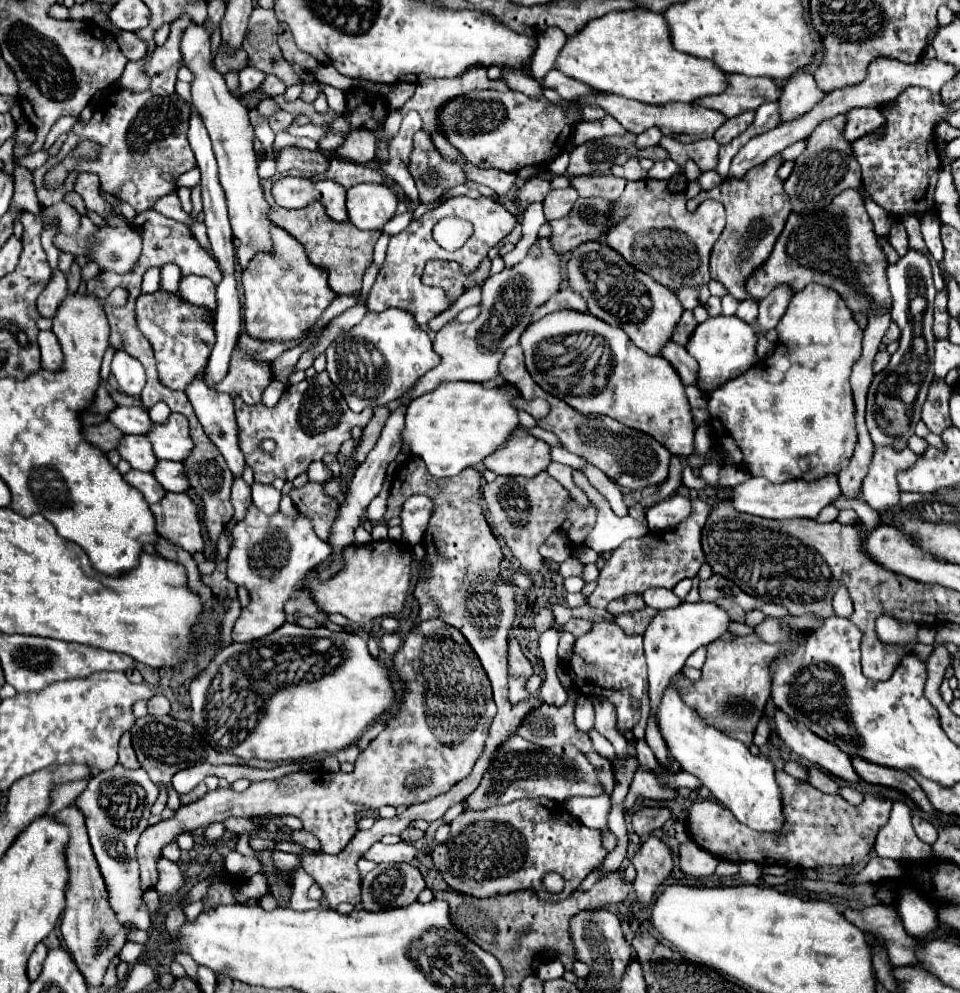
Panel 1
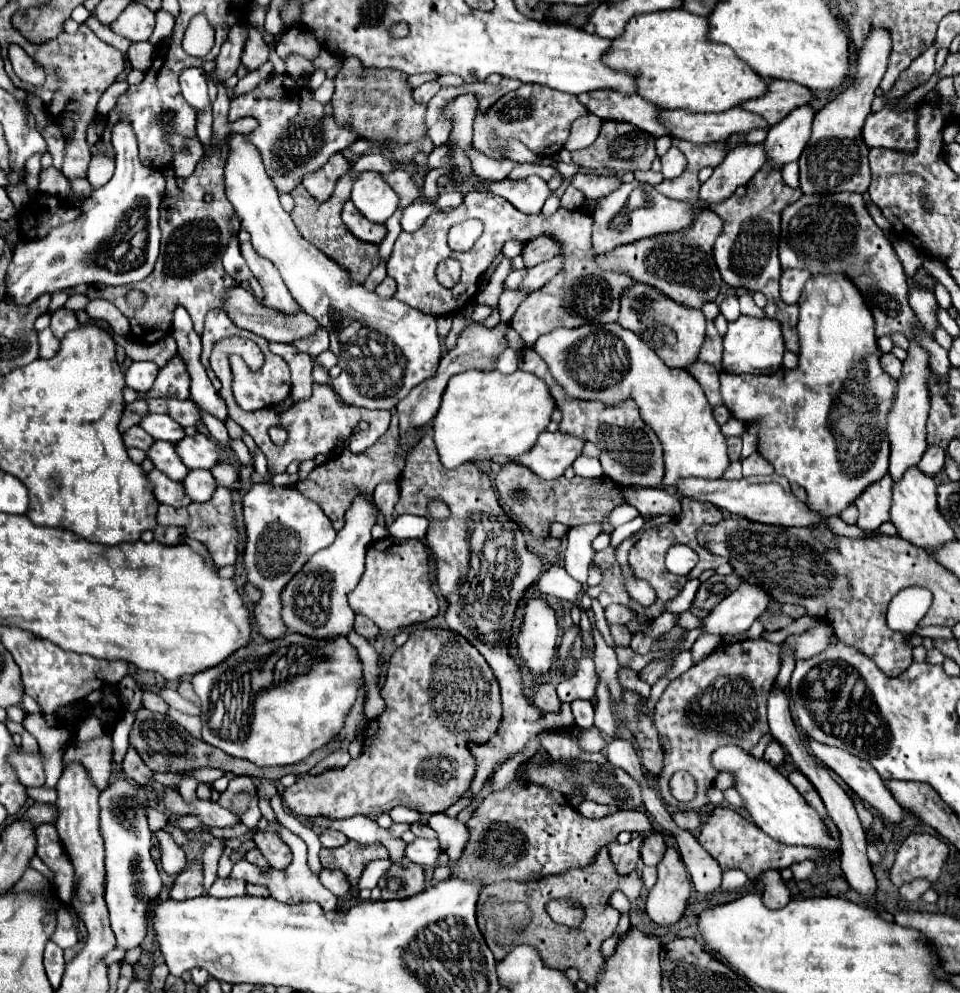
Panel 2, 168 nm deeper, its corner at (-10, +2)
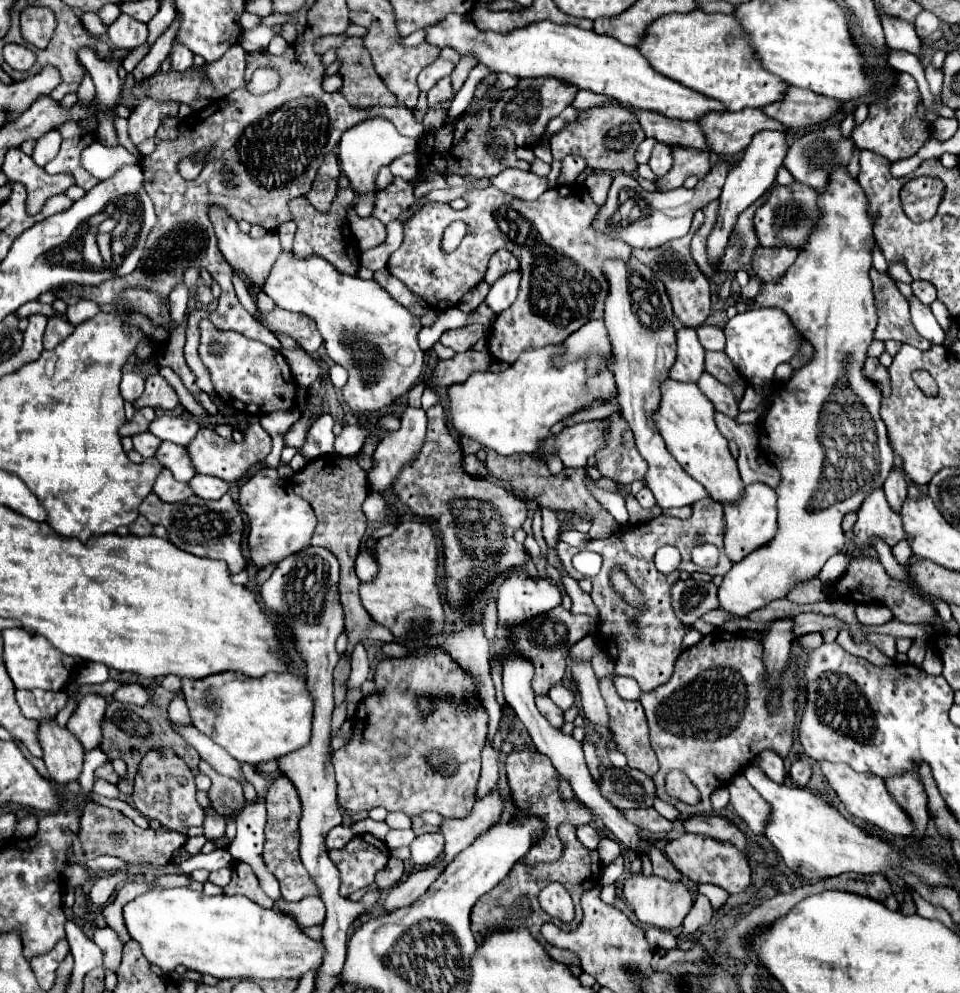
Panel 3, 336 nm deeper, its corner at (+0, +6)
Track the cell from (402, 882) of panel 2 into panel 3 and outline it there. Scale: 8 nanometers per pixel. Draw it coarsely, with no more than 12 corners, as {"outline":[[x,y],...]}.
{"outline":[[391,857],[375,875],[379,891],[389,891],[403,879],[403,861]]}

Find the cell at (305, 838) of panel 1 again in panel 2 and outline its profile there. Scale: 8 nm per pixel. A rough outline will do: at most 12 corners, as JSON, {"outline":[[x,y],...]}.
{"outline":[[325,829],[319,835],[323,847],[337,849],[349,841],[347,835]]}

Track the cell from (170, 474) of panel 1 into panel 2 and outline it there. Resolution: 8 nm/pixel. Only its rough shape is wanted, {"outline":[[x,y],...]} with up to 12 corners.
{"outline":[[189,471],[183,481],[193,501],[209,501],[217,489],[211,471]]}

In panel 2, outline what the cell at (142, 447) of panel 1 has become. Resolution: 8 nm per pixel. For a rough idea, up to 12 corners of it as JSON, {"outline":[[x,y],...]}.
{"outline":[[155,441],[147,457],[173,481],[189,469],[181,463],[175,443]]}

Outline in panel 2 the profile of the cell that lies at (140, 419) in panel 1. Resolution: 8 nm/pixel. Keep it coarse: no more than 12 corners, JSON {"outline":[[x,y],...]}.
{"outline":[[151,413],[141,427],[153,437],[179,443],[185,431],[169,415]]}

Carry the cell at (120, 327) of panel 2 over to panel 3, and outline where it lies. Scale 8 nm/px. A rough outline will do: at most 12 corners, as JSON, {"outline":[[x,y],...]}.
{"outline":[[91,299],[69,305],[67,317],[73,325],[101,311]]}

